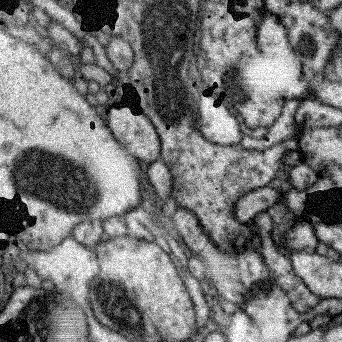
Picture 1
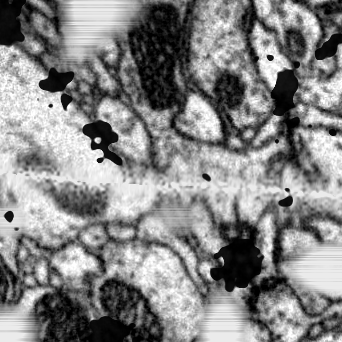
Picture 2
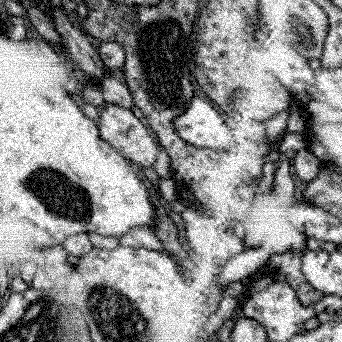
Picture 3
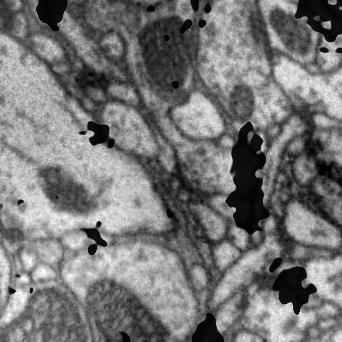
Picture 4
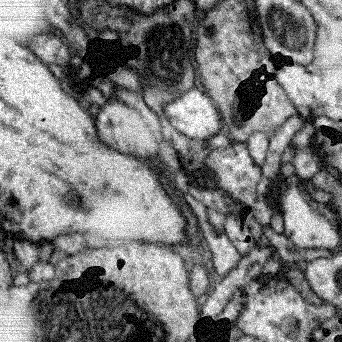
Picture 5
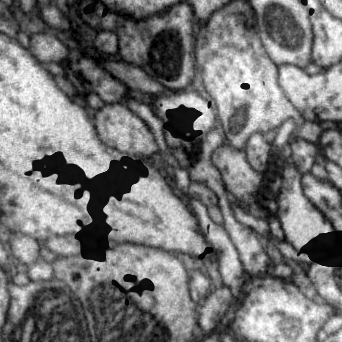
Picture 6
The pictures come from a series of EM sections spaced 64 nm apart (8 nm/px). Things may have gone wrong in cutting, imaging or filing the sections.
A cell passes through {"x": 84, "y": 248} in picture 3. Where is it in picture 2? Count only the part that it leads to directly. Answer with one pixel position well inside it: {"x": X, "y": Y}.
{"x": 94, "y": 237}

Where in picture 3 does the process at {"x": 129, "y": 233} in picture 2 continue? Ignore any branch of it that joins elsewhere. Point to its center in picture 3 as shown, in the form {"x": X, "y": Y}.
{"x": 97, "y": 240}

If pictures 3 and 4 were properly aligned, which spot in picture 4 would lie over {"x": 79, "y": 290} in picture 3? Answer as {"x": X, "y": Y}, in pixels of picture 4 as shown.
{"x": 81, "y": 284}

